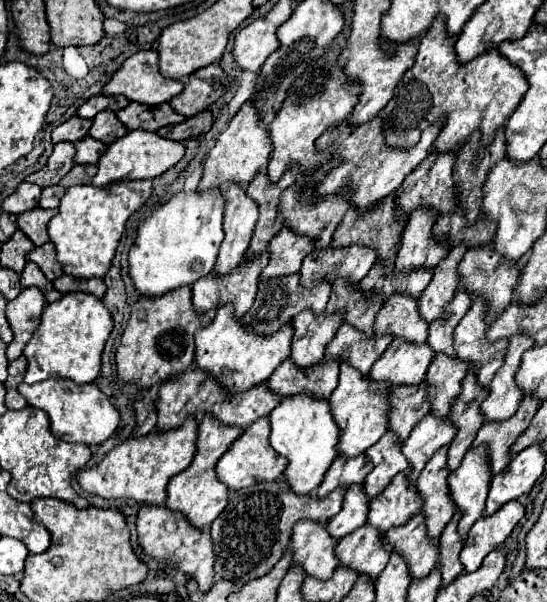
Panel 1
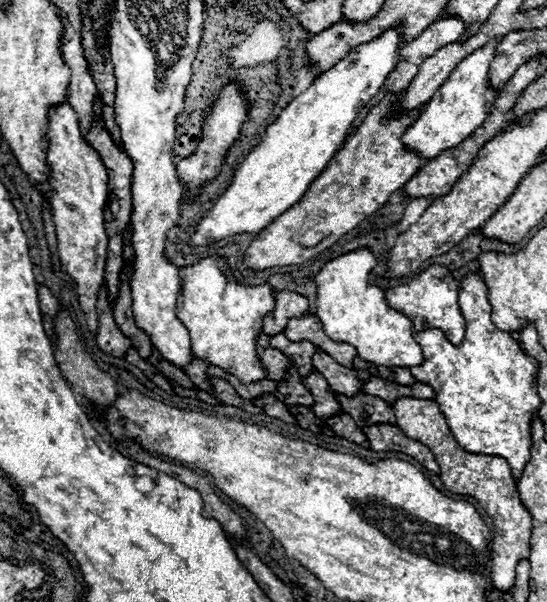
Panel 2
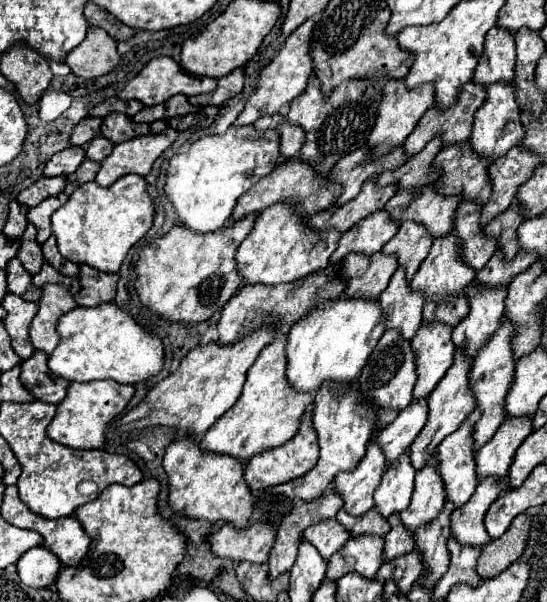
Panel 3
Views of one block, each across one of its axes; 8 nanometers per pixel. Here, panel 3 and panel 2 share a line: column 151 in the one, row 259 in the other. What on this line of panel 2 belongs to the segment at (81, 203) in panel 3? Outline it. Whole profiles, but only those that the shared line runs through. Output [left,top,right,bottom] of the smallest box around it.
[176,256,274,382]

